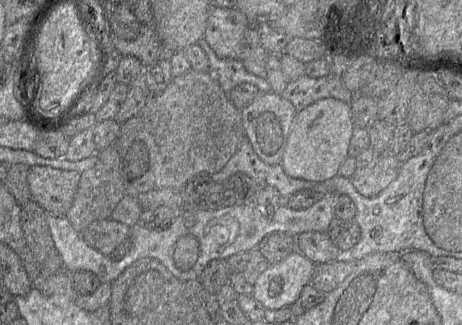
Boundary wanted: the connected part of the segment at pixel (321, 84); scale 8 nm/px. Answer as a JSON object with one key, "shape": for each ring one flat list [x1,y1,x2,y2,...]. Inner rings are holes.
{"shape":[[330,73,320,78,304,74,289,81,281,96,293,104,297,113,324,98,334,98,348,104,353,101,353,93,345,87,341,77]]}

